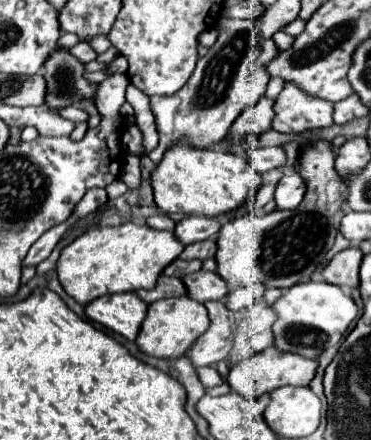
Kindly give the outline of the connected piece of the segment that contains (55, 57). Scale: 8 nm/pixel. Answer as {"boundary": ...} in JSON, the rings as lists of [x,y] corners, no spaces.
{"boundary":[[[53,50],[43,64],[43,76],[47,80],[47,106],[61,110],[65,106],[77,106],[85,98],[95,98],[97,84],[83,78],[83,64],[67,50]]]}

